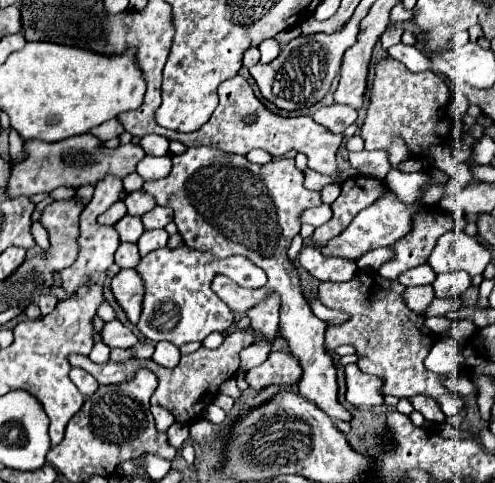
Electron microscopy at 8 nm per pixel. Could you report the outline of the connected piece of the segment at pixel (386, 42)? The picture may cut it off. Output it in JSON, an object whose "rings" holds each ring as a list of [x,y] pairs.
{"rings":[[[391,29],[391,31],[385,31],[385,33],[381,35],[382,48],[387,49],[387,47],[397,45],[397,43],[401,41],[401,35],[403,35],[403,31],[401,31],[401,29]]]}

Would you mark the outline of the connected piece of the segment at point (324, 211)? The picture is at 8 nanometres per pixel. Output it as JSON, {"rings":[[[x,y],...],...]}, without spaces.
{"rings":[[[321,203],[317,207],[311,207],[311,209],[305,209],[301,215],[299,215],[299,221],[301,223],[309,223],[313,227],[319,227],[319,225],[325,225],[329,219],[333,217],[333,211],[329,205]]]}

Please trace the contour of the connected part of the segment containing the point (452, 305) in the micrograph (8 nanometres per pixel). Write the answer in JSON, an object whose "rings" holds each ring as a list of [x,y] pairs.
{"rings":[[[435,299],[431,303],[431,309],[427,309],[425,315],[447,315],[449,311],[453,311],[461,305],[463,305],[461,299]]]}

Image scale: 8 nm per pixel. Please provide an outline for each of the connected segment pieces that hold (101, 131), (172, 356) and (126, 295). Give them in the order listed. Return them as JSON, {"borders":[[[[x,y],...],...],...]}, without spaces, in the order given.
{"borders":[[[[111,119],[111,121],[103,123],[101,127],[95,127],[91,133],[97,135],[99,139],[107,141],[107,139],[113,139],[113,137],[117,137],[119,133],[123,133],[123,127],[121,127],[121,123],[119,123],[117,119]]],[[[161,341],[155,345],[155,353],[151,359],[155,359],[159,365],[163,367],[175,367],[179,363],[179,349],[175,345],[171,345],[169,341]]],[[[121,269],[119,275],[113,277],[111,289],[115,293],[115,299],[125,309],[131,323],[137,323],[143,309],[143,297],[145,297],[145,283],[143,277],[135,269]]]]}

